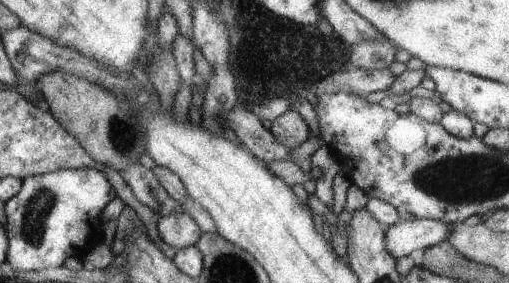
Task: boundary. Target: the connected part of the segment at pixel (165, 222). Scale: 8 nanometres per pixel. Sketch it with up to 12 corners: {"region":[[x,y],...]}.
{"region":[[186,212],[158,217],[159,237],[177,251],[196,246],[199,225]]}

